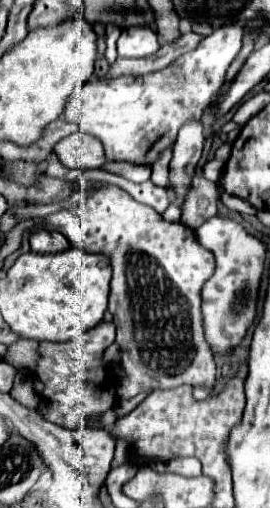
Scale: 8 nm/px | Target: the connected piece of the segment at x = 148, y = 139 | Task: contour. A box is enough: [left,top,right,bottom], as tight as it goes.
[64,24,244,164]

